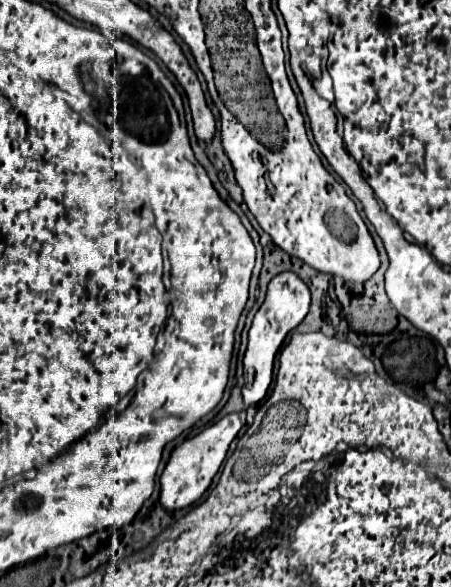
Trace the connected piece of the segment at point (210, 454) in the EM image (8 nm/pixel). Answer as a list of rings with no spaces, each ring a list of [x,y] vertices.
[[[243,412],[227,414],[219,422],[215,422],[211,428],[205,428],[201,434],[197,434],[195,438],[179,444],[173,450],[173,454],[171,454],[167,466],[161,474],[161,480],[159,480],[161,482],[159,502],[165,510],[187,508],[203,496],[203,492],[209,488],[211,480],[219,472],[219,468],[221,468],[221,464],[227,456],[229,444],[235,440],[235,436],[237,436],[237,432],[241,430],[243,424],[245,424],[245,414]]]

